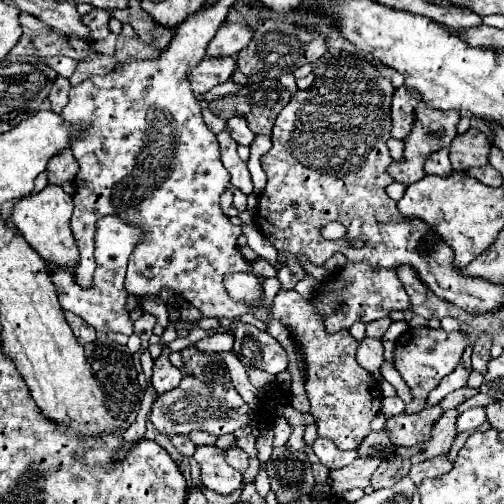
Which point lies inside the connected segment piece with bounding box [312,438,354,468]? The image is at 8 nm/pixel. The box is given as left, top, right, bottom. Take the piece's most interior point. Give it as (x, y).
(323, 448)

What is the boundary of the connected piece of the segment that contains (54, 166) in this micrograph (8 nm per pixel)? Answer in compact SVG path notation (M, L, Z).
M66 148L66 152L52 156L52 160L48 162L48 172L50 172L48 182L56 182L56 184L72 182L78 172L78 162L72 156L72 150Z

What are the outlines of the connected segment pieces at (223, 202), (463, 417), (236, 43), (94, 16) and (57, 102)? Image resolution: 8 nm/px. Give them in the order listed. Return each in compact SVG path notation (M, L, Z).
M226 190L226 192L220 196L220 206L222 206L222 212L224 212L226 216L238 216L238 210L236 210L234 204L232 204L232 192L230 192L230 190Z
M470 408L458 416L458 434L464 430L478 430L486 422L484 408Z
M222 24L206 48L206 56L234 56L252 38L252 30L244 24Z
M94 8L90 14L82 16L82 24L88 26L88 30L90 30L90 42L102 40L110 34L108 18L110 18L110 14L106 10L100 10L100 8Z
M58 76L58 78L56 78L56 82L54 82L52 90L50 90L50 96L48 96L48 100L50 100L50 104L52 104L52 110L54 110L56 114L60 114L62 108L66 106L70 88L72 88L72 86L70 86L68 78L64 78L64 76Z

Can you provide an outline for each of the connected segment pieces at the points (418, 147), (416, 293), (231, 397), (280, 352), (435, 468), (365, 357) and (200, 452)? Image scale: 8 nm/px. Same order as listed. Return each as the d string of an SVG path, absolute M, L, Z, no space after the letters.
M418 104L414 110L412 132L404 138L404 160L394 160L388 166L388 174L394 178L394 182L400 182L404 186L418 182L424 176L424 160L434 152L438 152L440 148L450 148L456 136L458 120L460 114L456 110L434 110L434 108L426 108L424 104Z
M400 266L396 270L398 278L402 280L406 292L408 292L408 298L412 300L412 304L422 304L426 300L426 286L420 282L420 278L416 276L416 272L410 268L410 266Z
M192 376L182 378L182 382L170 390L158 396L158 400L152 404L150 412L150 422L154 428L166 436L176 436L176 434L188 434L192 430L204 430L212 436L222 436L222 434L232 434L236 428L248 424L254 418L252 410L236 388L232 384L224 386L208 386Z
M232 322L234 334L234 354L242 360L242 364L256 366L268 374L280 374L288 366L288 358L278 340L274 340L268 332L258 330L246 322Z
M440 456L440 458L434 458L434 460L428 460L428 462L420 462L416 466L410 468L410 478L412 482L418 486L424 478L434 478L434 476L440 476L440 474L446 474L452 470L452 462L448 462L446 456Z
M364 338L358 346L356 360L370 374L376 374L384 362L384 346L380 338Z
M198 446L194 460L202 468L202 482L208 490L218 494L232 494L242 488L242 472L226 462L226 452L216 446Z

